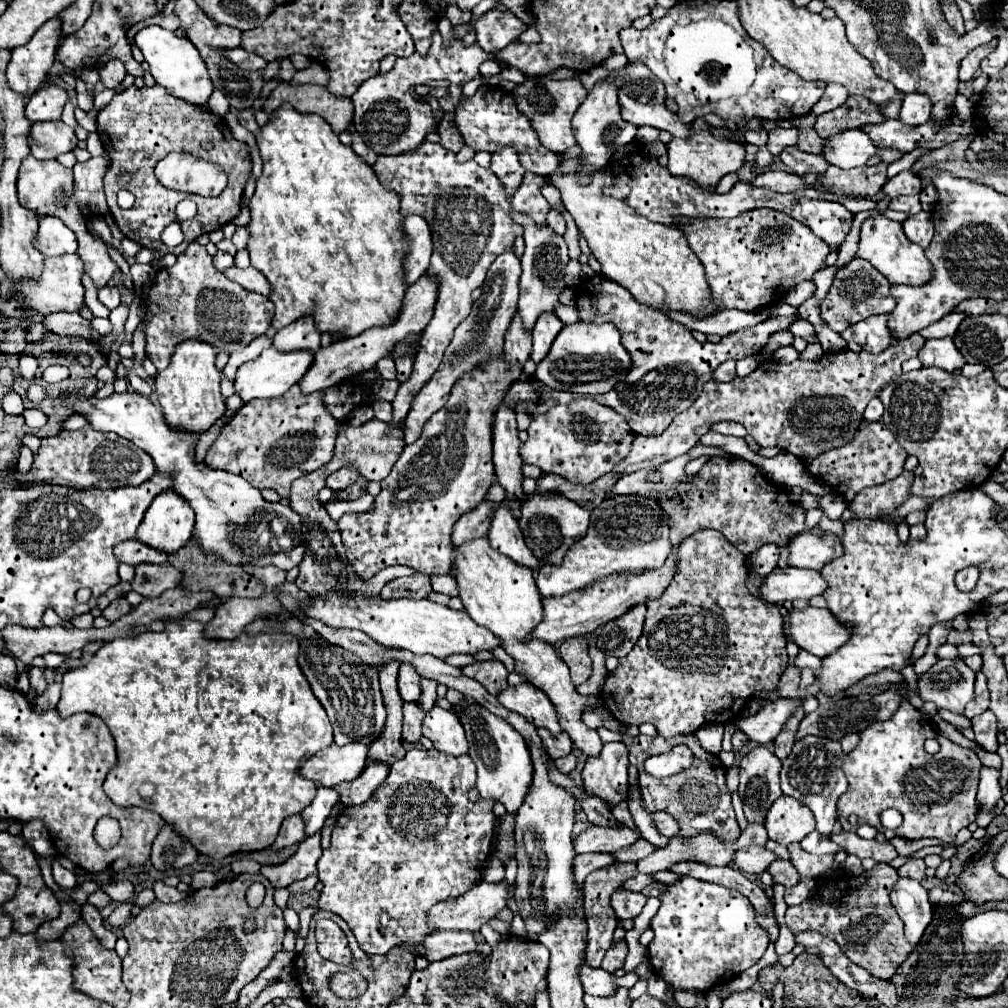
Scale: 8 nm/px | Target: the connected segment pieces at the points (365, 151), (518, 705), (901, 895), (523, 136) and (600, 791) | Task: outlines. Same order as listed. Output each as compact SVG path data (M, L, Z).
M352 131L354 133L354 139L352 139L352 149L358 153L358 155L364 155L364 159L366 159L366 163L370 165L370 167L374 167L374 161L376 161L376 153L372 153L372 149L370 147L366 147L366 143L358 137L358 133L356 131Z
M526 681L526 683L504 689L498 695L498 701L506 709L522 715L532 725L544 727L552 735L562 733L562 727L558 723L558 715L556 715L556 709L554 709L552 701L548 699L548 695L542 689L534 687L532 683Z
M898 879L890 893L892 905L896 907L900 919L904 921L904 935L912 947L918 945L924 929L932 919L932 905L928 901L928 891L912 879Z
M492 87L492 89L486 89L486 91L478 89L472 99L466 99L456 109L454 123L464 137L464 143L470 145L474 151L494 153L494 151L500 149L500 145L512 145L516 149L518 157L520 157L522 167L526 171L532 171L532 173L542 175L542 177L550 175L560 165L560 159L540 143L540 139L538 139L536 131L532 129L530 121L516 109L512 93L504 91L500 87Z
M622 741L606 743L600 755L586 759L584 789L610 805L620 803L628 795L628 765L628 747Z

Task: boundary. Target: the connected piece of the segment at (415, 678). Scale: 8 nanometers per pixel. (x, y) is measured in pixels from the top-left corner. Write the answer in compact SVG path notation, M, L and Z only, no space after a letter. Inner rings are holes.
M400 663L400 675L398 675L398 691L404 701L418 701L422 689L420 689L420 675L410 663Z

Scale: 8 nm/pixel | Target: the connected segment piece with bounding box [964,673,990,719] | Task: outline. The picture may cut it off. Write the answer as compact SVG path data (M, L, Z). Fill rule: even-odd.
M976 673L976 695L974 699L966 705L966 717L972 719L980 713L984 713L988 709L988 701L990 701L990 693L988 693L988 685L986 685L986 677L984 673Z

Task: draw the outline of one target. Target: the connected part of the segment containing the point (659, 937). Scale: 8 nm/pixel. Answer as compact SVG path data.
M682 877L670 887L652 883L642 893L662 901L650 925L654 939L650 941L648 951L654 973L674 991L708 993L714 985L752 967L768 947L768 933L756 925L752 903L736 889L724 889L716 883Z

